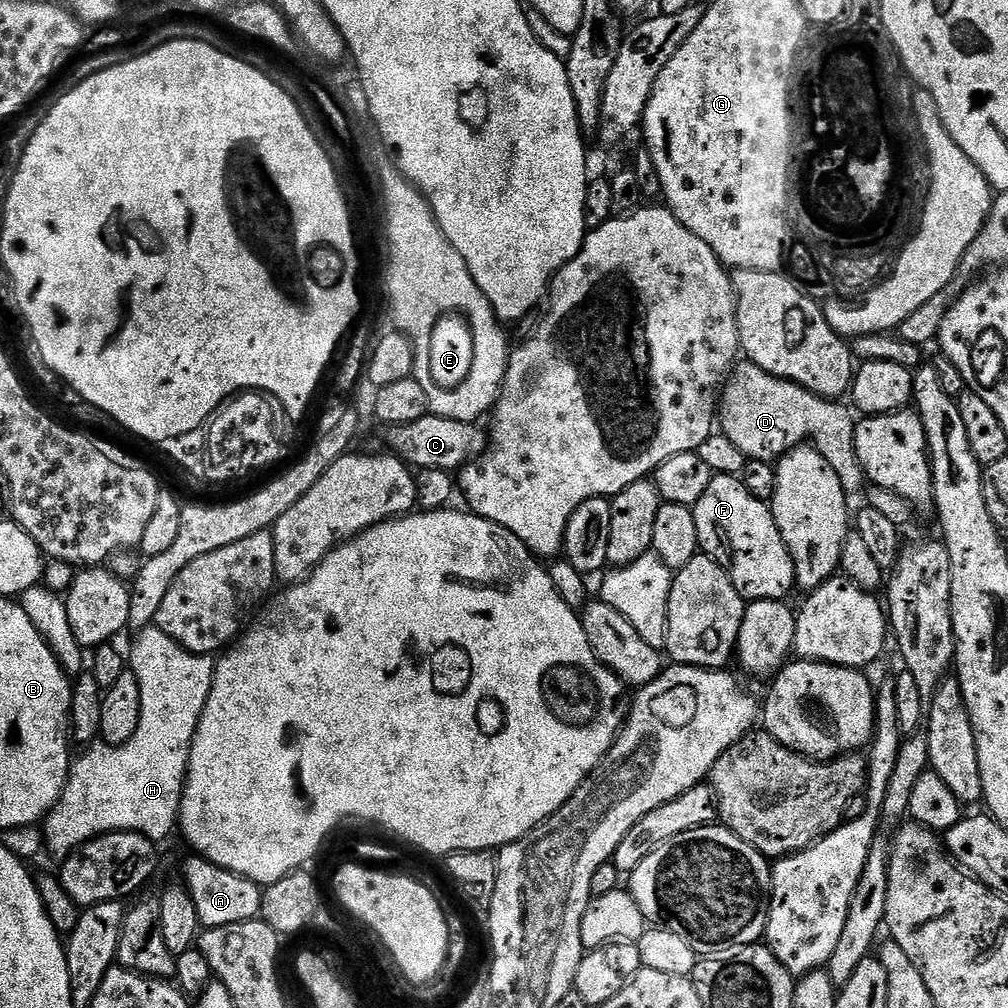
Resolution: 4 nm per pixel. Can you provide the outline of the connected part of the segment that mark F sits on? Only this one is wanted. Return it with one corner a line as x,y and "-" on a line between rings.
713,475
710,486
706,486
706,494
698,498
692,513
694,523
698,526
700,552
705,556
711,556
728,571
733,586
740,591
745,601
784,600
787,592
796,588
796,571
792,555
774,522
771,507
765,501
754,498
754,494
746,490
739,476

